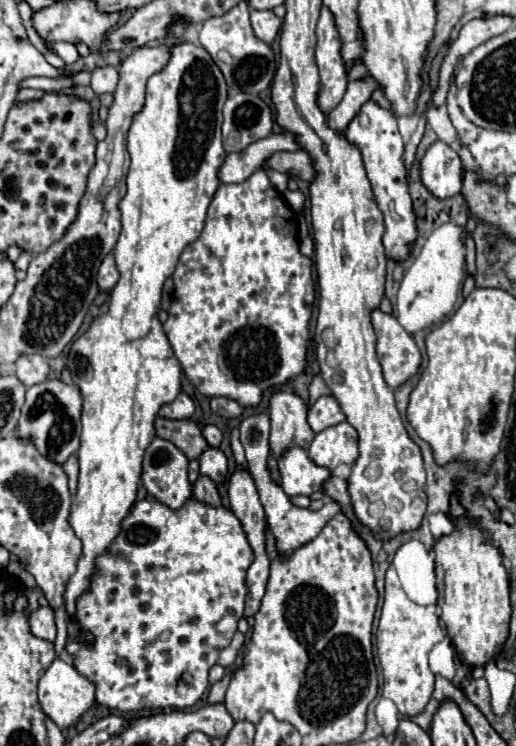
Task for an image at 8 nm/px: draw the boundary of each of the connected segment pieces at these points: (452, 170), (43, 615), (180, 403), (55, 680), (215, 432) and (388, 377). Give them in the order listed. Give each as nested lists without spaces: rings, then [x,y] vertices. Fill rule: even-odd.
[[[436,140],[422,158],[422,182],[438,198],[456,196],[462,190],[462,168],[460,154]]]
[[[38,608],[30,614],[30,630],[36,638],[54,642],[56,638],[56,624],[54,624],[54,610],[52,608]]]
[[[180,392],[176,400],[172,400],[172,404],[164,404],[164,408],[160,408],[158,416],[162,418],[172,418],[172,420],[182,420],[182,418],[190,418],[194,414],[194,402],[186,392]]]
[[[56,658],[52,662],[52,666],[44,672],[44,676],[38,682],[38,700],[42,704],[42,710],[60,728],[68,728],[68,726],[76,724],[78,718],[94,706],[94,692],[96,692],[96,684],[92,684],[86,676],[80,676],[80,672],[76,672],[76,668],[72,668],[72,664],[64,662],[60,658]]]
[[[208,424],[208,426],[202,430],[202,434],[204,434],[204,438],[208,440],[210,446],[214,446],[214,448],[220,446],[220,442],[222,442],[222,432],[220,432],[216,426]]]
[[[374,308],[370,316],[376,332],[376,354],[384,380],[390,388],[398,388],[412,374],[416,374],[422,362],[422,354],[412,336],[398,324],[392,314]]]

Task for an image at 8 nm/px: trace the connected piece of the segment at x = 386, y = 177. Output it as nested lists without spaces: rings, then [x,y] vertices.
[[[368,100],[360,106],[360,112],[350,120],[350,124],[346,126],[344,132],[346,132],[346,138],[360,148],[362,162],[366,166],[366,174],[368,174],[368,180],[372,184],[372,192],[376,196],[378,208],[384,214],[386,254],[388,254],[388,258],[394,258],[400,262],[400,260],[408,258],[410,244],[416,240],[418,232],[414,226],[416,216],[412,212],[412,200],[408,194],[406,172],[404,172],[404,162],[402,162],[404,142],[402,142],[402,136],[398,132],[396,118],[392,116],[392,112],[388,112],[386,108],[382,108],[374,100]]]

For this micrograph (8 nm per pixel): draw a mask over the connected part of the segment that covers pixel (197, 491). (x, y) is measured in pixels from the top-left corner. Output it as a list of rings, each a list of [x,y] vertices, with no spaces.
[[[200,476],[194,482],[194,498],[200,502],[206,502],[210,506],[220,506],[220,494],[210,476]]]

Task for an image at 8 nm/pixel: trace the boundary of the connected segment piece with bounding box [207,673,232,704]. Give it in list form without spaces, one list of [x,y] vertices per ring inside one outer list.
[[[226,673],[220,682],[217,682],[209,688],[207,700],[208,704],[224,701],[225,693],[231,677],[232,673]]]

